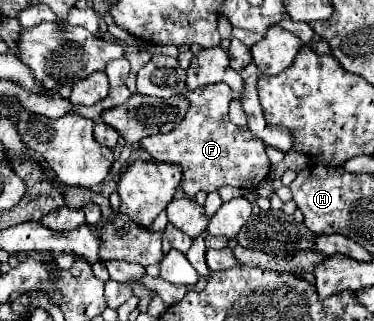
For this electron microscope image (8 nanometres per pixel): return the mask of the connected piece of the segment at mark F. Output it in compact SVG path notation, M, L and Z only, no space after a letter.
M212 84L186 94L190 110L184 120L168 134L148 136L140 140L146 150L158 162L178 164L182 168L182 188L188 196L198 190L214 192L220 186L236 186L242 190L254 190L270 172L270 160L260 142L248 128L238 128L228 118L228 106L234 98L230 86Z

